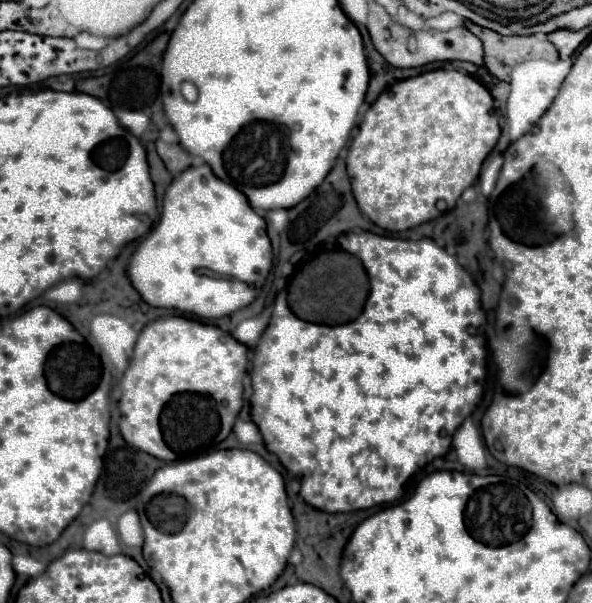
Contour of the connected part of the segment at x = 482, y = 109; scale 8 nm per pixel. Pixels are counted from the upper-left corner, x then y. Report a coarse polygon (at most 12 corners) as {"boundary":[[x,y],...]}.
{"boundary":[[458,70],[392,84],[346,158],[390,232],[454,208],[498,142]]}

